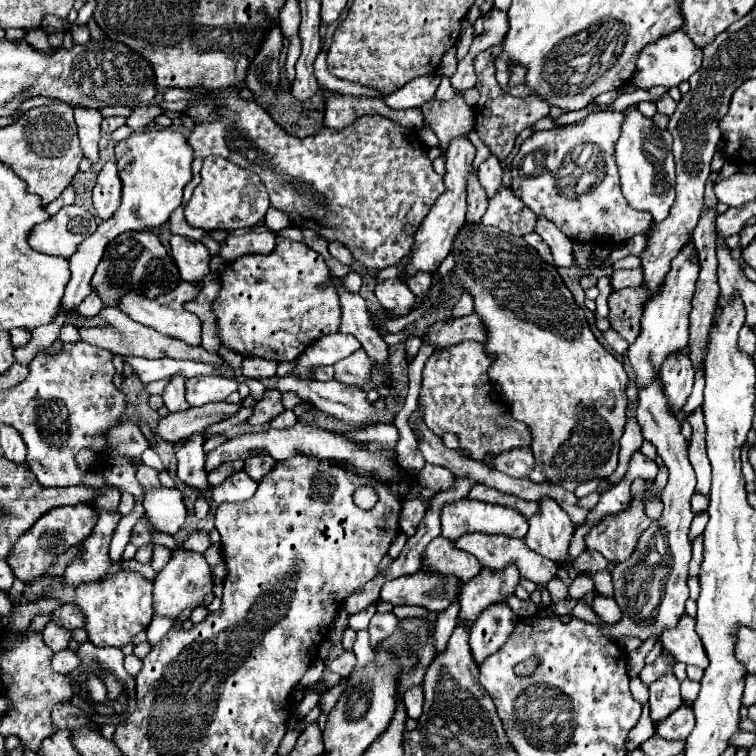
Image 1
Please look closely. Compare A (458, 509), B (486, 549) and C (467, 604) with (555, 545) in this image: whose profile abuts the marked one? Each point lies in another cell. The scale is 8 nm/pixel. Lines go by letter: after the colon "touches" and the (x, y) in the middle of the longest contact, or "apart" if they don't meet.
A: touches (527, 528)
B: touches (539, 554)
C: apart

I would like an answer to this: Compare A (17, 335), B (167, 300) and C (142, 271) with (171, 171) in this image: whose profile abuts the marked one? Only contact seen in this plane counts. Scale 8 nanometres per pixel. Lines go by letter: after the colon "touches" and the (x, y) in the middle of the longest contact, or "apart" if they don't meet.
A: touches (26, 343)
B: apart
C: touches (105, 248)

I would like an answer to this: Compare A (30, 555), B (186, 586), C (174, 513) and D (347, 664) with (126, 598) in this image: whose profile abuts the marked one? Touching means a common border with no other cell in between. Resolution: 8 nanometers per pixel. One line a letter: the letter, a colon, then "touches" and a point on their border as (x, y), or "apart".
A: touches (35, 579)
B: touches (152, 597)
C: apart
D: apart

